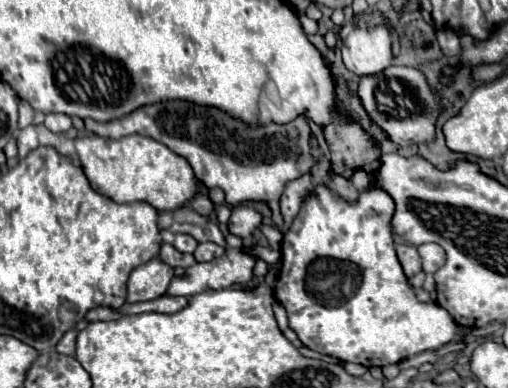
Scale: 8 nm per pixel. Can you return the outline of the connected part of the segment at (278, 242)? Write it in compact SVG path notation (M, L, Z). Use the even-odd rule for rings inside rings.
M260 224L258 230L268 238L268 242L270 242L272 248L276 248L276 250L282 248L282 232L280 232L278 228L274 228L274 226L266 226L266 224Z

